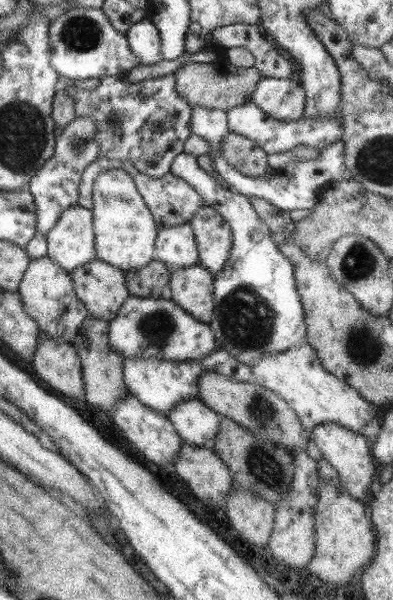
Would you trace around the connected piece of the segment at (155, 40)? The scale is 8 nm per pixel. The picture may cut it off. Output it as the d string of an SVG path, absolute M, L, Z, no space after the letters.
M150 19L136 22L125 36L140 64L157 64L164 59L160 34Z

